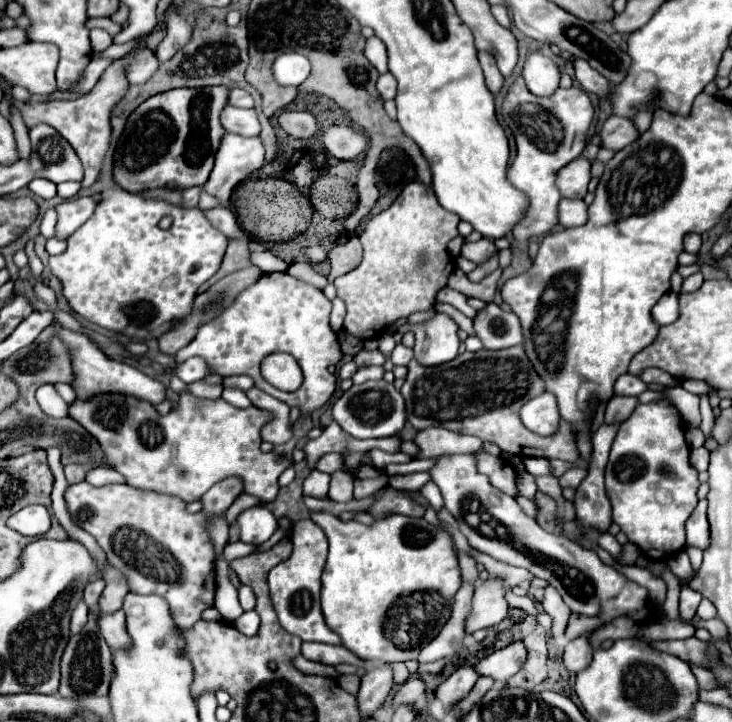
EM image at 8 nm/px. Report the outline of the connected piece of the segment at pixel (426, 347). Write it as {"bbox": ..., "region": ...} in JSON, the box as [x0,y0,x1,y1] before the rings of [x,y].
{"bbox":[397,314,458,366],"region":[[[436,314],[426,324],[404,324],[397,332],[414,332],[414,358],[422,366],[438,366],[448,360],[454,360],[458,354],[458,336],[456,336],[456,322],[448,314]]]}

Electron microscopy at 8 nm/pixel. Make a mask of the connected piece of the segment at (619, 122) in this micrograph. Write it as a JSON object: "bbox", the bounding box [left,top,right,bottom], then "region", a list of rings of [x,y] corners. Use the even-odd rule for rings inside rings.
{"bbox":[600,116,638,152],"region":[[[610,116],[600,130],[600,138],[602,138],[602,144],[600,144],[602,148],[618,152],[624,146],[628,146],[630,142],[634,142],[638,138],[638,132],[636,132],[632,120]]]}

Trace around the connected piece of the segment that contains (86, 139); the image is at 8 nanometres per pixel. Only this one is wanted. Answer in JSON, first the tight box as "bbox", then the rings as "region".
{"bbox":[14,60,128,188],"region":[[[116,60],[114,64],[110,64],[110,68],[102,74],[102,78],[98,80],[98,84],[94,86],[92,92],[76,98],[76,100],[40,100],[40,102],[18,102],[14,100],[14,108],[22,114],[24,124],[30,128],[38,122],[46,122],[50,126],[54,126],[68,142],[70,146],[76,150],[82,168],[84,168],[84,178],[82,178],[82,186],[88,188],[96,182],[98,174],[100,174],[100,166],[102,166],[102,158],[108,150],[110,144],[110,106],[114,106],[114,102],[118,98],[122,98],[122,92],[126,92],[128,80],[124,76],[124,60]]]}

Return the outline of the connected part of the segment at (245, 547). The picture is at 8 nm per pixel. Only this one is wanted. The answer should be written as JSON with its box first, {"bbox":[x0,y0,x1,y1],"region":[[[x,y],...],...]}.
{"bbox":[223,542,259,561],"region":[[[243,542],[228,543],[223,550],[225,558],[227,561],[232,561],[239,557],[247,556],[254,552],[259,545],[246,544]]]}

